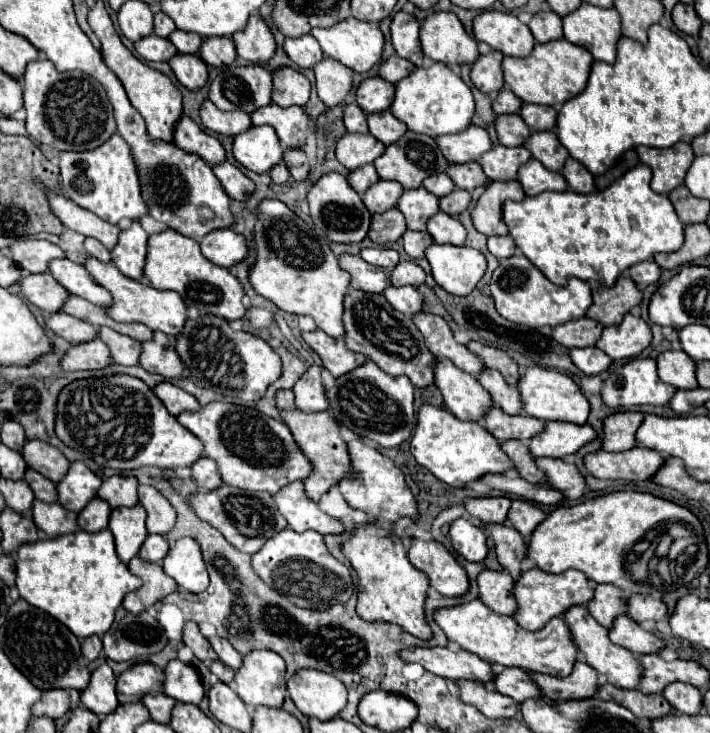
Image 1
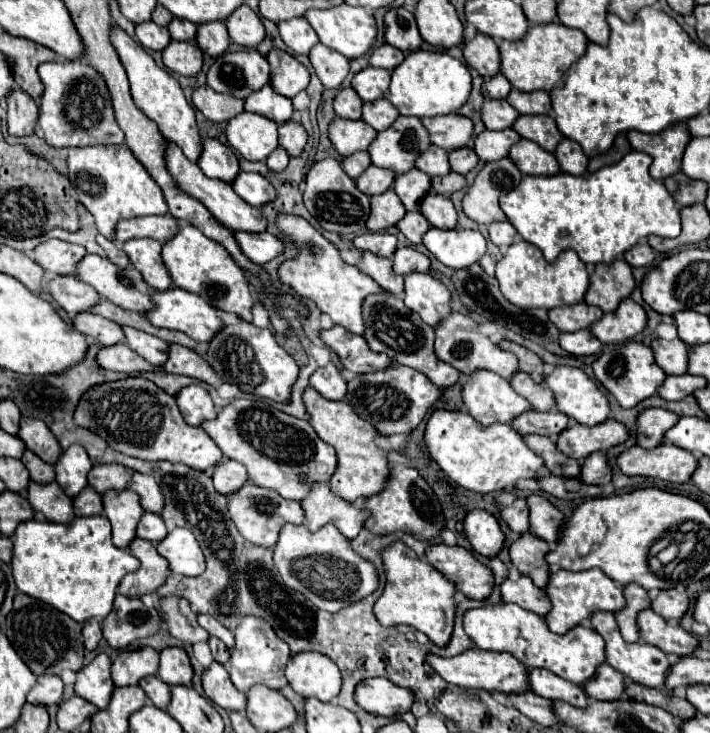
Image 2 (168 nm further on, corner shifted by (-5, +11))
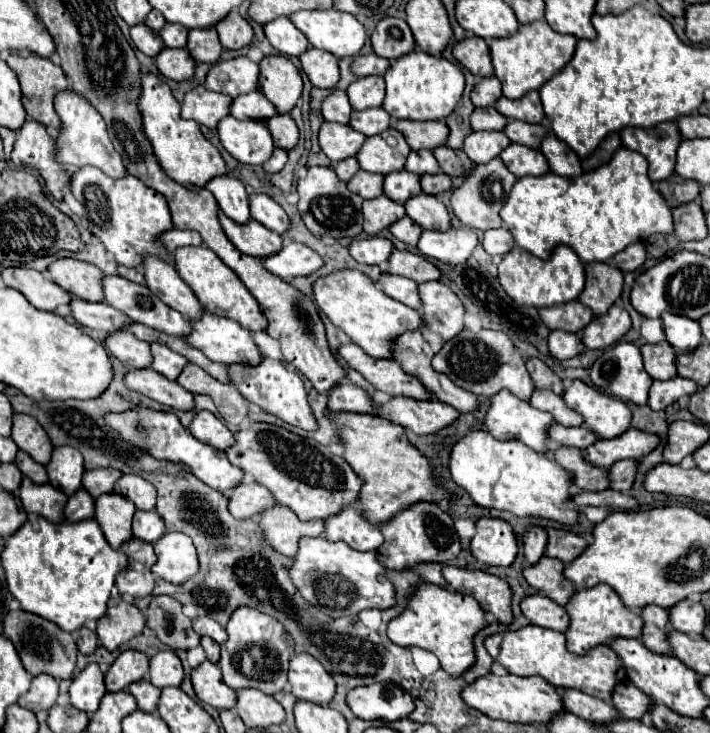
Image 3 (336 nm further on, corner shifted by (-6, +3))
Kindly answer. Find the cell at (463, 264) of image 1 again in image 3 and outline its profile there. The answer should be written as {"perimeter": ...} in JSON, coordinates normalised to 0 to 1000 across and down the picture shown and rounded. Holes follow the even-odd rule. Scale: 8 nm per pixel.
{"perimeter":[[[634,310],[631,315],[597,315],[589,329],[589,340],[600,351],[611,351],[625,359],[654,359],[673,334],[668,312]]]}

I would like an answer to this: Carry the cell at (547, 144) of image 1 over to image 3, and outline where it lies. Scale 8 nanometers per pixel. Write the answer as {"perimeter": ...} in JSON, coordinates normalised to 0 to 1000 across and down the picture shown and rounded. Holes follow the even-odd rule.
{"perimeter":[[[715,165],[715,171],[710,173],[710,181],[721,195],[758,203],[772,179],[763,171],[746,171],[741,165]]]}

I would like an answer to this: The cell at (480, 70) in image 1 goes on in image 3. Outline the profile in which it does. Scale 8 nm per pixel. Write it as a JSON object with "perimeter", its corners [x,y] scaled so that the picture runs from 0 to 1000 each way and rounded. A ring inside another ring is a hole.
{"perimeter":[[[654,50],[651,56],[645,56],[639,61],[637,75],[670,108],[679,108],[679,105],[687,105],[687,102],[696,100],[687,59],[682,53],[676,53],[676,50]]]}

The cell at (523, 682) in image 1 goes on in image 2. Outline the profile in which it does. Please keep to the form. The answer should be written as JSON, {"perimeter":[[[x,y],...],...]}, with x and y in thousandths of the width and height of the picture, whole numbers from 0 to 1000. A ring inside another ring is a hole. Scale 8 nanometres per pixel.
{"perimeter":[[[745,913],[742,929],[748,929],[748,943],[768,951],[768,954],[787,954],[787,956],[807,956],[804,962],[827,962],[827,948],[815,935],[804,935],[804,929],[793,929],[782,918],[770,913]]]}

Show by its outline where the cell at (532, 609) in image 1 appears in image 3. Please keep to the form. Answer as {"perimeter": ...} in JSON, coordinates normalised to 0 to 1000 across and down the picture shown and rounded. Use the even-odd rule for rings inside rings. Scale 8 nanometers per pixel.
{"perimeter":[[[839,798],[834,804],[820,804],[811,806],[803,823],[797,825],[797,834],[803,839],[803,855],[797,861],[800,872],[800,885],[811,894],[823,894],[839,880],[859,880],[870,869],[887,869],[887,872],[901,872],[907,847],[899,834],[885,831],[873,814],[862,806],[856,798]]]}

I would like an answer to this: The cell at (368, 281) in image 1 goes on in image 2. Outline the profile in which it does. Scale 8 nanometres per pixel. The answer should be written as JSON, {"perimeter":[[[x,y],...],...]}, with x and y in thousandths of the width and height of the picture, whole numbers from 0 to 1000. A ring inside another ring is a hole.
{"perimeter":[[[511,342],[508,345],[508,353],[503,359],[503,367],[523,375],[525,383],[542,394],[542,397],[551,397],[556,402],[565,402],[568,400],[568,378],[554,372],[554,356],[551,353],[542,353],[542,351],[534,351],[534,348],[525,348],[525,345],[517,345]]]}

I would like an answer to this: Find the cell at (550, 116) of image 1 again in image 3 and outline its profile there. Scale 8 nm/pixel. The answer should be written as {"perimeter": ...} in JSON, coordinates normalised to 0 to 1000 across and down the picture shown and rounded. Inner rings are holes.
{"perimeter":[[[744,124],[738,132],[724,135],[724,138],[704,132],[704,138],[699,138],[696,149],[701,154],[707,154],[713,162],[732,162],[732,165],[744,165],[744,168],[761,168],[766,162],[766,149],[763,149],[758,124]]]}

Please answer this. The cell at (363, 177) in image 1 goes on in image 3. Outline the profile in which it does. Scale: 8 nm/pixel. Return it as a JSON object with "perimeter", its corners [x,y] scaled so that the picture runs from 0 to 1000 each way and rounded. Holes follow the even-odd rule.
{"perimeter":[[[501,214],[482,217],[482,220],[476,220],[476,222],[470,225],[470,233],[473,233],[473,239],[476,239],[479,247],[490,247],[490,244],[504,233],[504,231],[507,231],[507,225],[504,225]]]}

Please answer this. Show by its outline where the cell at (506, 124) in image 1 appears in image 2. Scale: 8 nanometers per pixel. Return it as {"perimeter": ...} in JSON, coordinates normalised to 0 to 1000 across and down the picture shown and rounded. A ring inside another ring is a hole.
{"perimeter":[[[686,135],[680,141],[677,157],[680,157],[683,173],[692,179],[717,176],[717,173],[723,173],[723,165],[731,162],[731,151],[725,146],[720,146],[711,135],[700,135],[700,138]]]}

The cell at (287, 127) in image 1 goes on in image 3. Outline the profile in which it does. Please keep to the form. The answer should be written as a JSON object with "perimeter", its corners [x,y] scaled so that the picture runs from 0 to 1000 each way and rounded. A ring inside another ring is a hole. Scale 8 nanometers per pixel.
{"perimeter":[[[366,124],[344,127],[332,135],[327,135],[327,141],[324,141],[324,157],[330,157],[332,162],[375,165],[375,162],[386,160],[389,154],[392,154],[389,146]]]}

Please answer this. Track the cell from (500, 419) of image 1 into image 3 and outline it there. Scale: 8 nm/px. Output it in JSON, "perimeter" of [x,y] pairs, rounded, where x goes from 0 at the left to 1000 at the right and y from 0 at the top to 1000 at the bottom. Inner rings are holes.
{"perimeter":[[[780,577],[772,591],[775,591],[775,599],[783,602],[786,607],[800,607],[811,613],[825,613],[839,602],[839,593],[828,583],[794,583]]]}

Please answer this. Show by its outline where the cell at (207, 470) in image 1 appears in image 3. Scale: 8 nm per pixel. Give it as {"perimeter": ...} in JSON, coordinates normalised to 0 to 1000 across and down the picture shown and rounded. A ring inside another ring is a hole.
{"perimeter":[[[341,656],[332,667],[324,670],[321,694],[324,694],[327,705],[335,705],[335,708],[355,708],[358,703],[366,703],[366,700],[383,694],[386,689],[392,689],[392,686],[383,678],[383,673],[363,659]]]}

